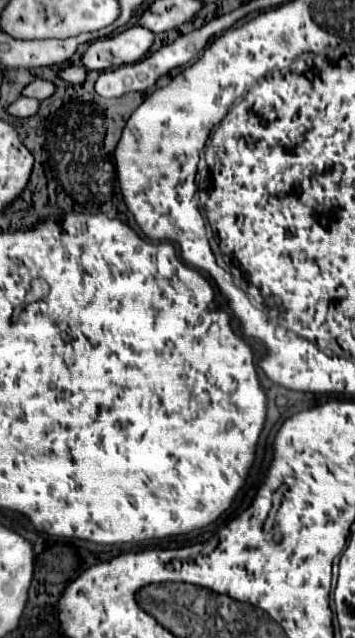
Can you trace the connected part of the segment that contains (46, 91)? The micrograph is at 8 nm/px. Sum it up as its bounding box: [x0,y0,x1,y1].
[23,78,57,100]

